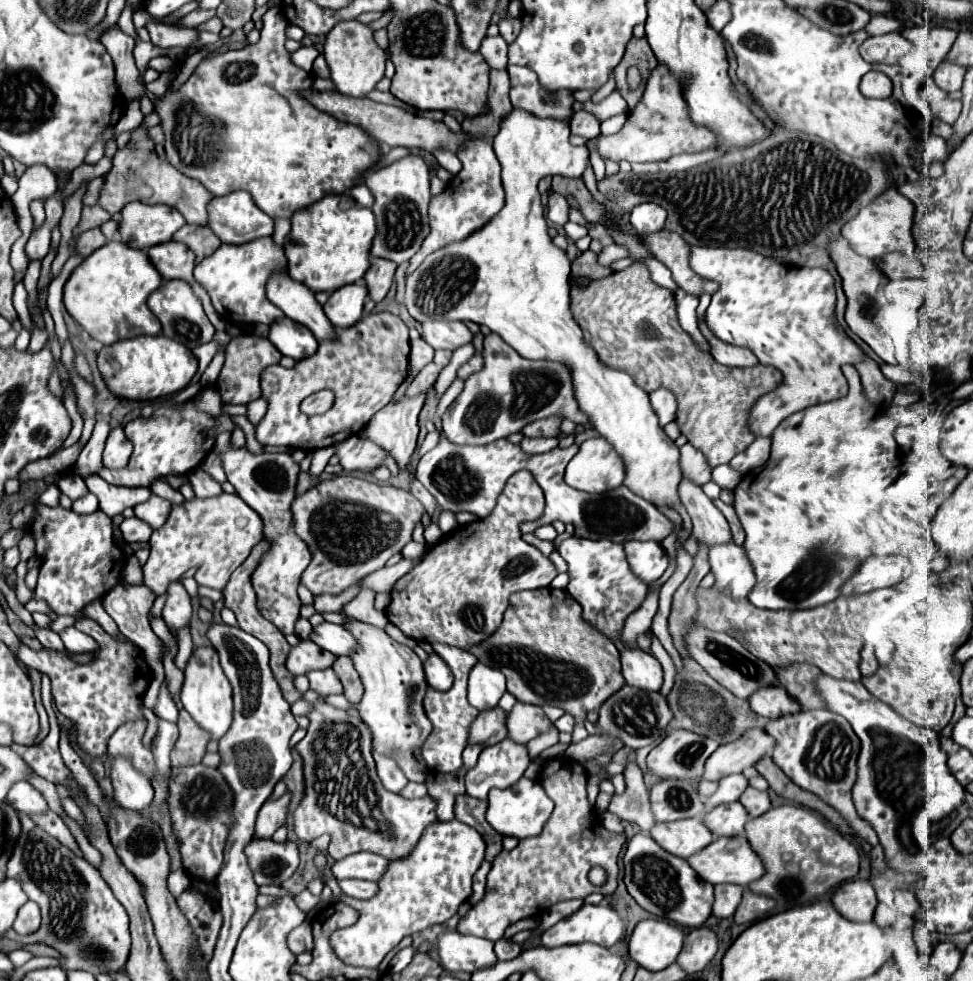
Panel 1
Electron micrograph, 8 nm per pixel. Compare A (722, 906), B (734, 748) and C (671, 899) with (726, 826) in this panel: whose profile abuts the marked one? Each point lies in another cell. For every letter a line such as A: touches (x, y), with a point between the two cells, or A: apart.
A: apart
B: apart
C: apart

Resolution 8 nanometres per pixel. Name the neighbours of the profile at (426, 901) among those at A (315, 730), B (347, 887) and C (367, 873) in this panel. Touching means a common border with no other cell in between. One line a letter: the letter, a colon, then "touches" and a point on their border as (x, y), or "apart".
A: touches (414, 845)
B: touches (361, 898)
C: touches (384, 871)

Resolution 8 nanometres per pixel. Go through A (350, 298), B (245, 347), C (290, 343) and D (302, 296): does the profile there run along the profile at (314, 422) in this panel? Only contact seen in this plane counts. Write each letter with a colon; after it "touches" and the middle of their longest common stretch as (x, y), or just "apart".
A: touches (352, 325)
B: touches (260, 376)
C: touches (310, 356)
D: touches (327, 342)

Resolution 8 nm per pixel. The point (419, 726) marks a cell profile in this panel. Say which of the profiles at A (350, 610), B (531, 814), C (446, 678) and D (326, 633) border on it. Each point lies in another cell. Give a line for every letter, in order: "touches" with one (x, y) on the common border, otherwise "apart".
A: touches (364, 622)
B: apart
C: touches (425, 675)
D: touches (354, 636)

